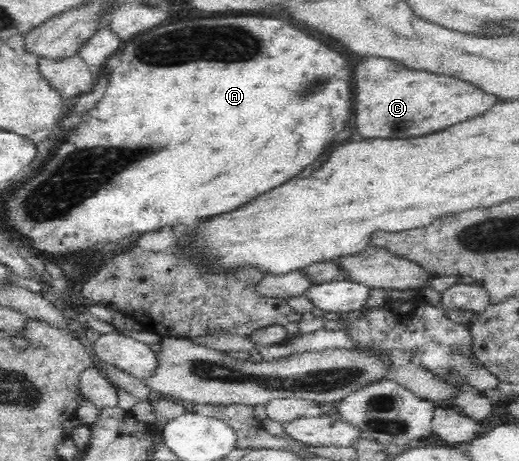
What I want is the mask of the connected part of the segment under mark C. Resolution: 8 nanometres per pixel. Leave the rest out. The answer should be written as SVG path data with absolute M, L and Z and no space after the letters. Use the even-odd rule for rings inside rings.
M368 58L354 70L354 128L358 138L410 138L484 114L498 99L459 78L408 70L390 58Z

